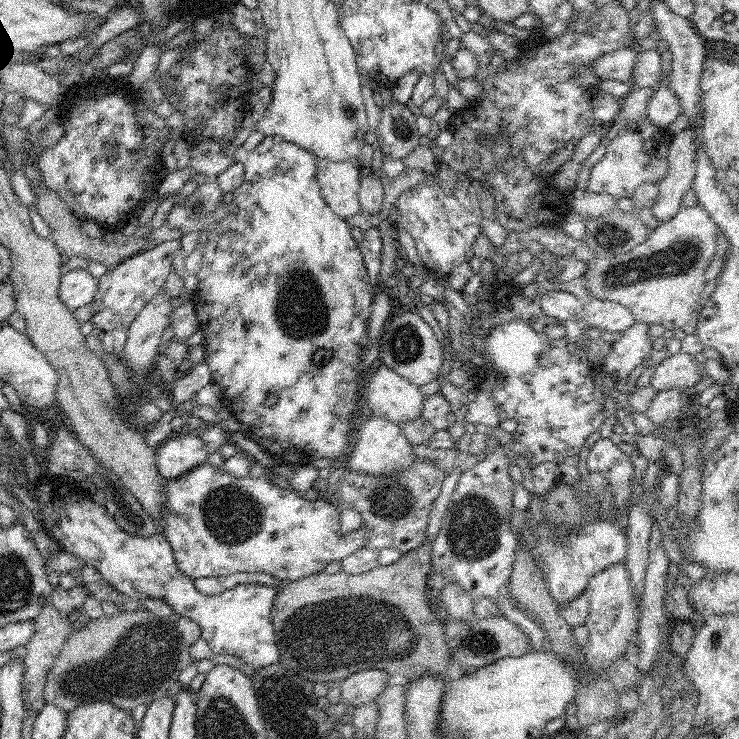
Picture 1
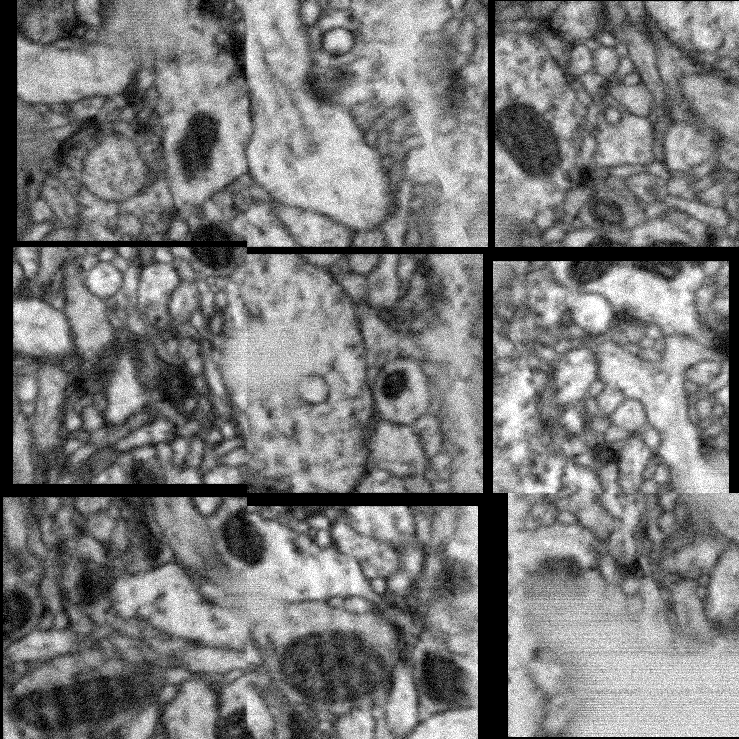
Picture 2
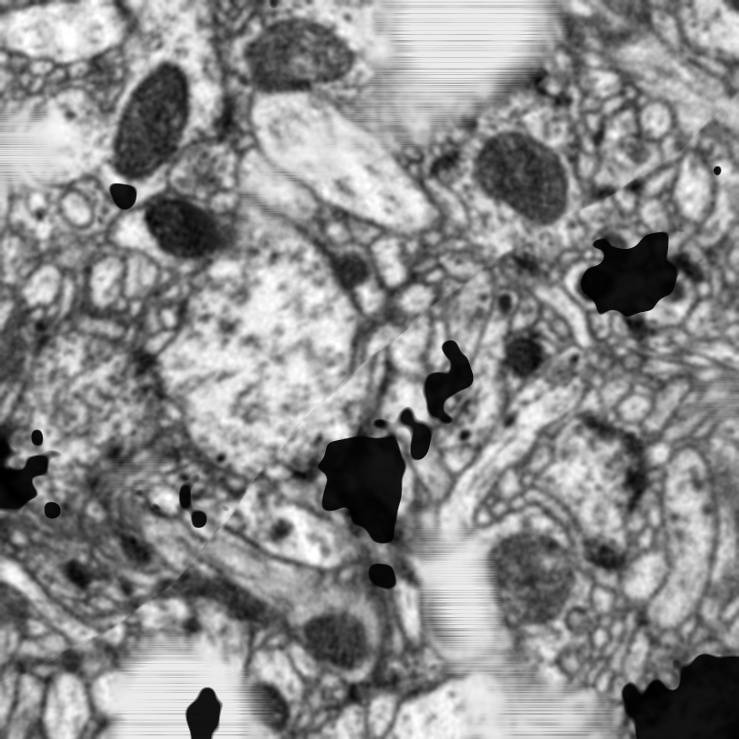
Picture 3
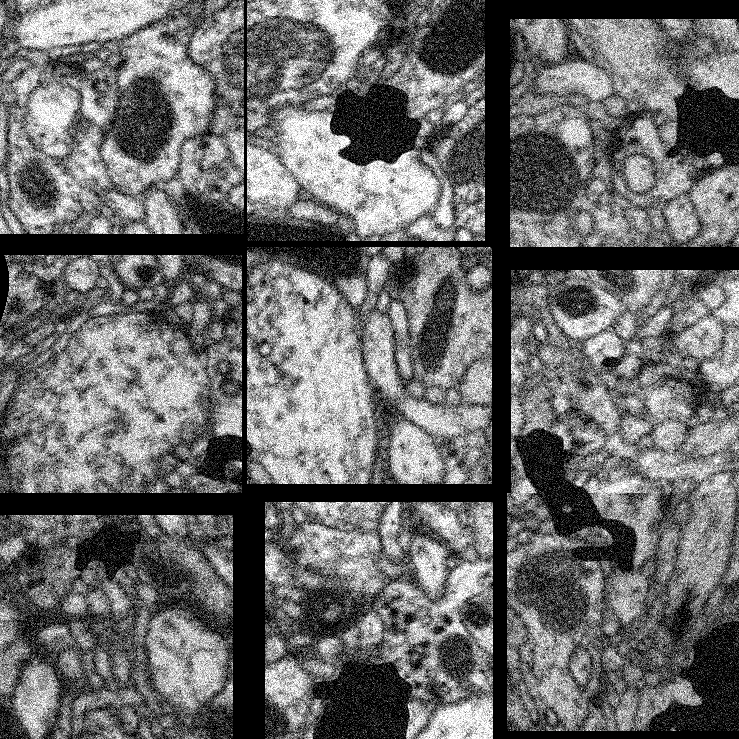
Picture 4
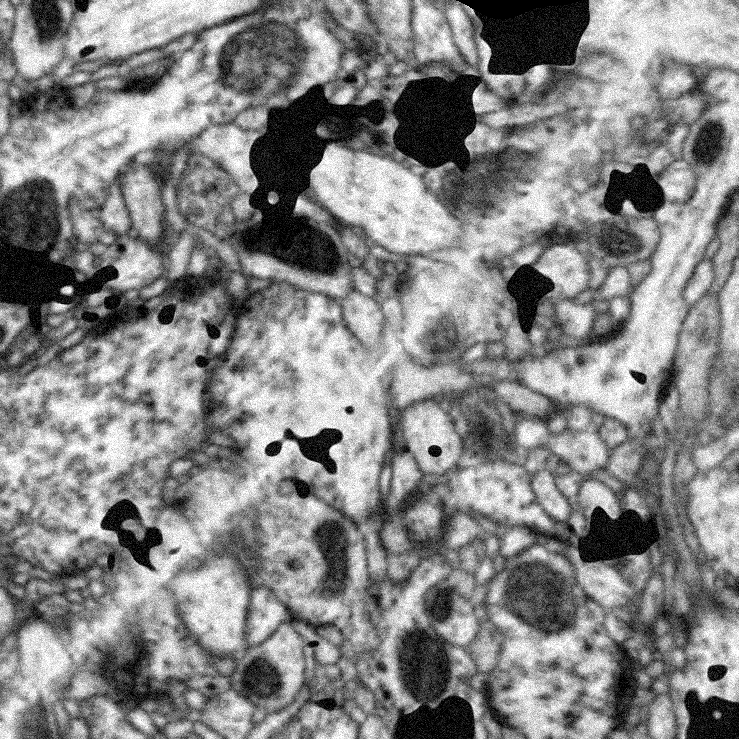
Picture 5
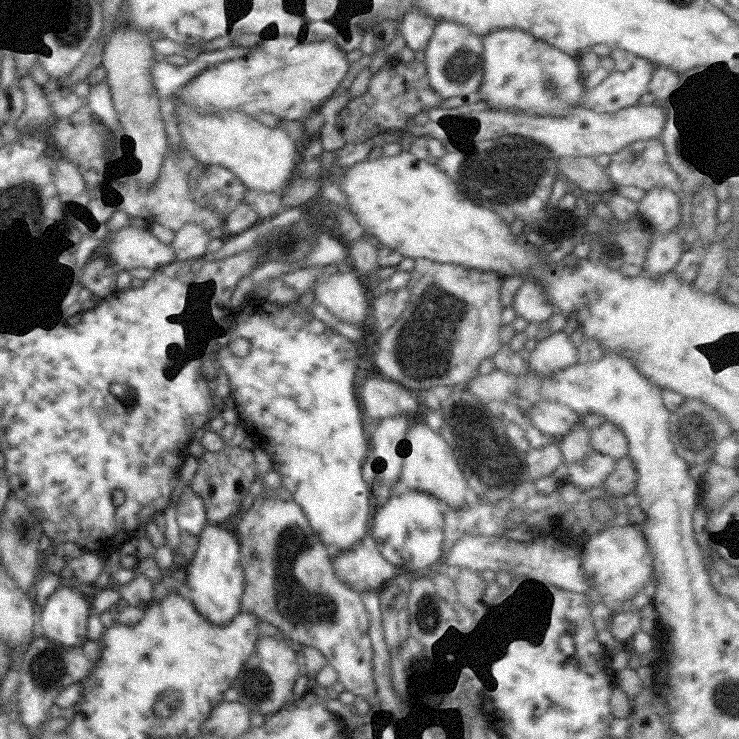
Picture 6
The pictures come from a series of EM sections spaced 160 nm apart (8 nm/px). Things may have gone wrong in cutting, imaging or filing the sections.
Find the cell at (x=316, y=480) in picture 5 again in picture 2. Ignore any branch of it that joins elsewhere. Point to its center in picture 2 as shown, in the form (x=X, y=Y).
(x=273, y=317)

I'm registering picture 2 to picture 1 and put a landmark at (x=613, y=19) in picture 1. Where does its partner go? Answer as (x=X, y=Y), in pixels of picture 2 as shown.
(x=594, y=16)

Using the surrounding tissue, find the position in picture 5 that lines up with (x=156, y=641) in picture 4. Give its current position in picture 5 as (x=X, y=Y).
(x=179, y=615)

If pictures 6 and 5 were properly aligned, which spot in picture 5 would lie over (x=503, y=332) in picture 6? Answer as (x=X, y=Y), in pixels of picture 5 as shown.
(x=506, y=312)

